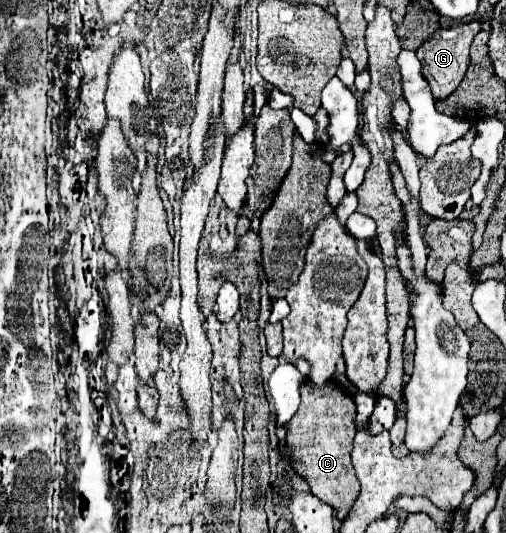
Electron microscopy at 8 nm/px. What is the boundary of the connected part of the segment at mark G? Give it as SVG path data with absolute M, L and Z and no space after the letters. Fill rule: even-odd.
M477 21L465 23L465 25L457 25L457 27L449 27L449 29L437 29L429 41L425 41L419 49L417 49L417 57L423 65L421 73L425 77L425 81L429 81L431 93L437 101L447 99L463 81L465 71L469 67L469 47L473 37L481 31L481 25Z

